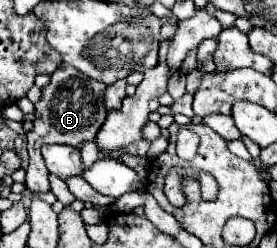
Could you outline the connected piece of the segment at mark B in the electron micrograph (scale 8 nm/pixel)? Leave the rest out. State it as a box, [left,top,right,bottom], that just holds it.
[26,64,106,194]

